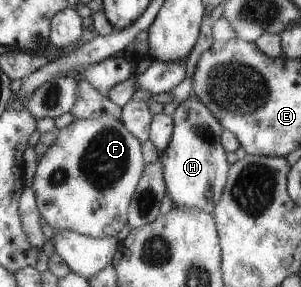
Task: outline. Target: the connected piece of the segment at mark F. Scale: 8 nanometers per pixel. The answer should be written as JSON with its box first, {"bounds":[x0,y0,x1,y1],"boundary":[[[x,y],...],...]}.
{"bounds":[31,113,142,238],"boundary":[[[105,113],[93,118],[72,120],[59,130],[51,148],[36,160],[31,188],[41,220],[53,230],[68,230],[95,238],[116,236],[126,224],[126,208],[142,174],[142,166],[140,142],[116,116]]]}

